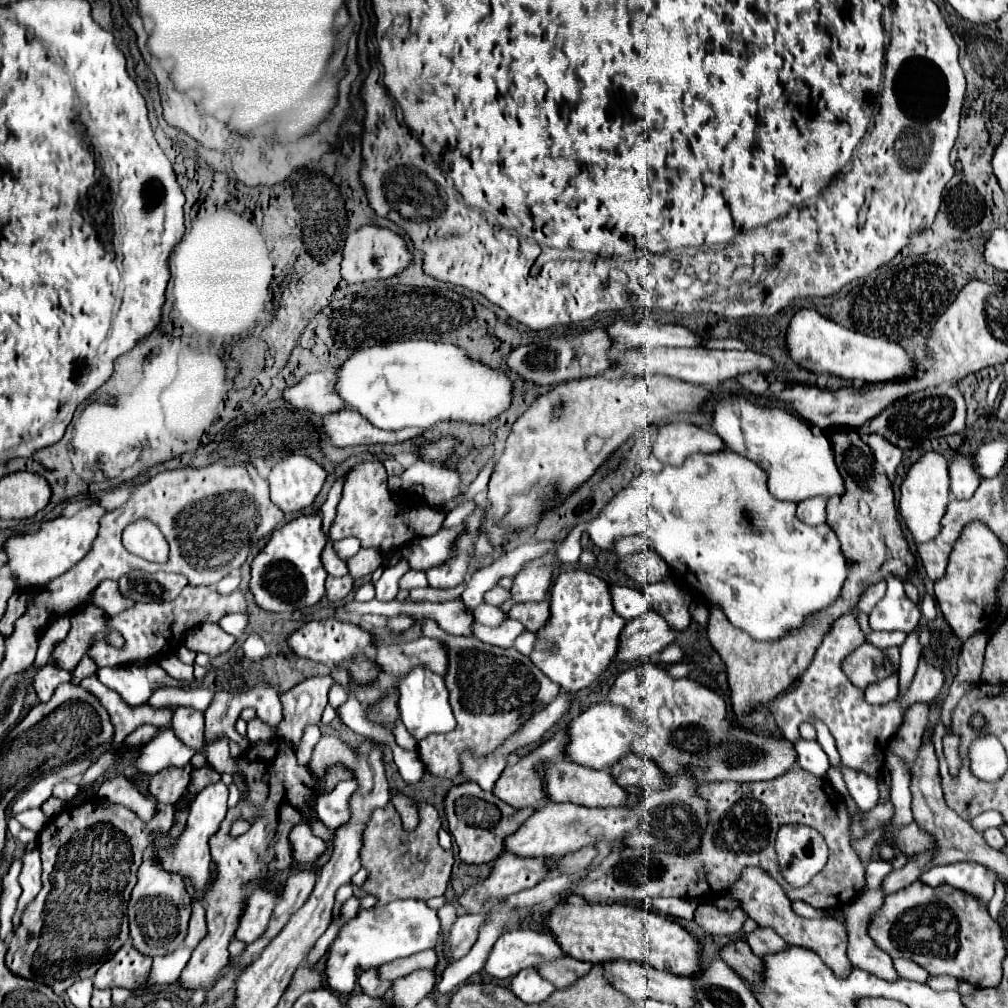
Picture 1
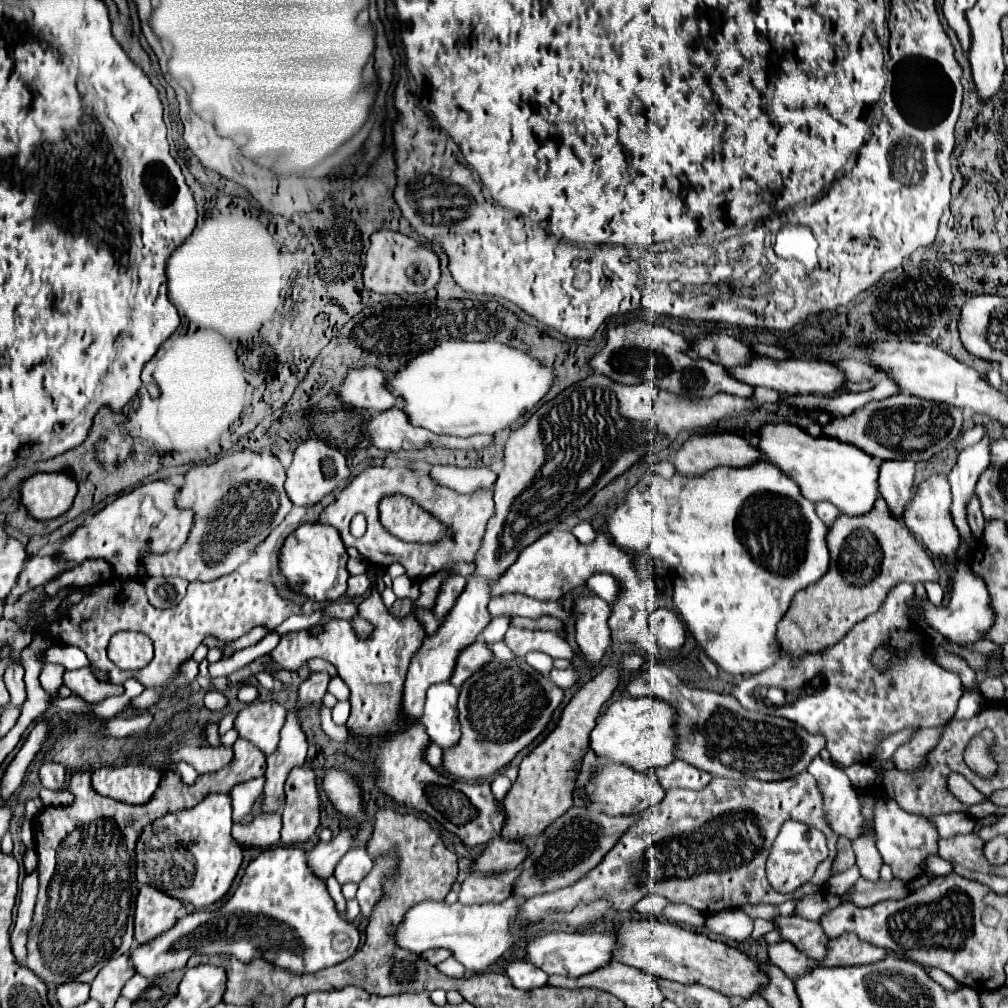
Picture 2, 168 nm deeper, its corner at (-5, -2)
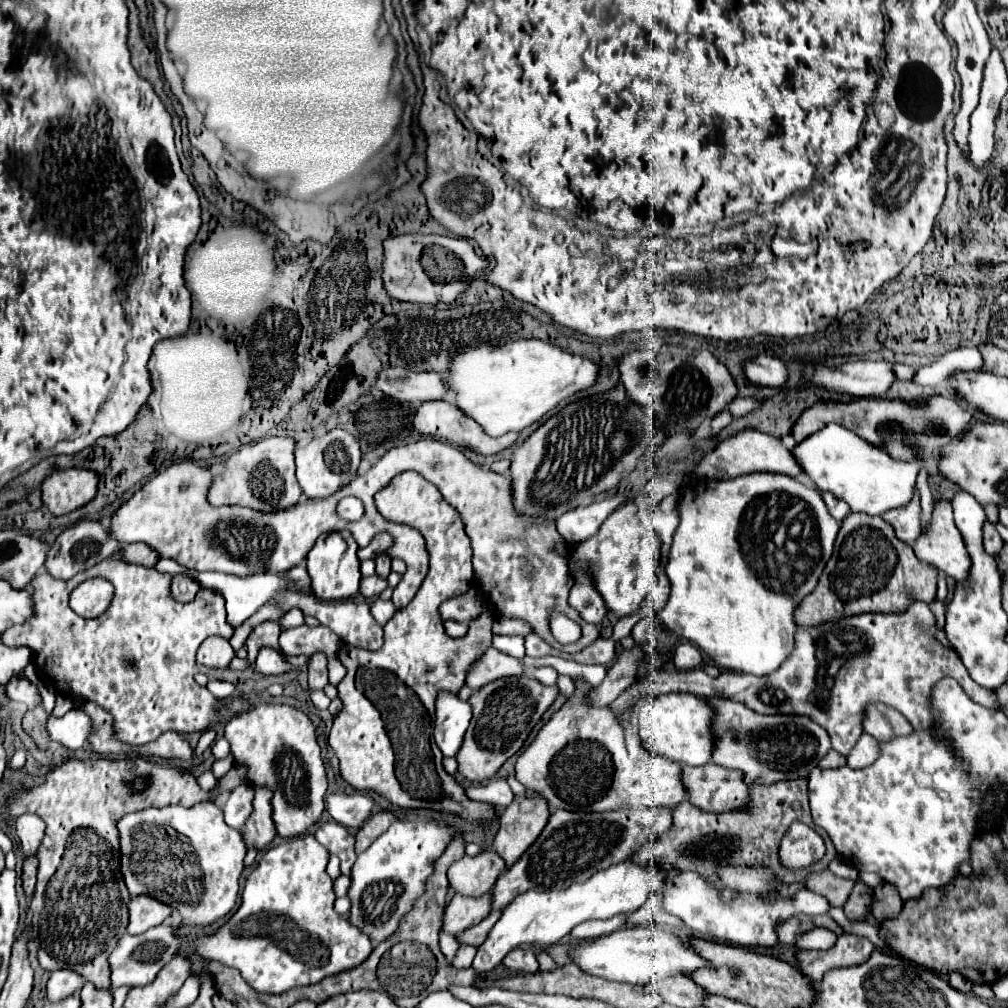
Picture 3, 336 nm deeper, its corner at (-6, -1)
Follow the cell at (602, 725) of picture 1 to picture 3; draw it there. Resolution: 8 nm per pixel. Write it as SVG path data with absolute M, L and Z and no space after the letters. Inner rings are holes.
M673 692L651 698L641 704L641 712L637 714L639 736L651 752L663 754L663 758L679 758L679 762L689 766L707 764L715 750L715 736L711 732L711 710L713 708L707 698L691 692Z

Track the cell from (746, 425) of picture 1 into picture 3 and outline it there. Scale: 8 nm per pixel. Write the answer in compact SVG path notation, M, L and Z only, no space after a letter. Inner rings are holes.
M827 424L801 444L793 448L805 474L825 492L833 492L837 498L849 502L853 512L865 512L869 516L881 516L887 510L907 506L915 494L915 480L919 464L915 460L895 460L881 446L873 446L855 436L839 424Z

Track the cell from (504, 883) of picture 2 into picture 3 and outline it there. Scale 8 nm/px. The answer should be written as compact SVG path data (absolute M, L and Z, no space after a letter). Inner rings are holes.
M455 894L443 914L443 932L457 938L459 932L479 924L491 910L489 896L491 894L483 894L479 898L463 898L461 894Z

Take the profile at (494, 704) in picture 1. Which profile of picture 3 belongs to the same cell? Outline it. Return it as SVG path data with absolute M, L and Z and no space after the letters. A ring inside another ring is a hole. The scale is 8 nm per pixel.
M531 676L501 678L473 692L473 696L469 698L473 706L471 726L457 754L459 772L471 782L483 782L493 778L493 774L505 764L505 760L509 760L523 746L531 728L553 704L557 692L559 690L555 686L543 686Z

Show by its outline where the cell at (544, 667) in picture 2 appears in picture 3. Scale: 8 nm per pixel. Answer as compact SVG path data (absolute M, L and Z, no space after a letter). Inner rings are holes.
M535 668L535 670L533 670L533 676L535 676L541 684L545 684L545 686L553 686L553 684L557 684L559 672L557 672L555 668Z

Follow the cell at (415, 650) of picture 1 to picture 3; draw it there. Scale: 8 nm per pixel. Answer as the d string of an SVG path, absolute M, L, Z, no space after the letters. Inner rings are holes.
M493 648L487 650L487 654L483 654L483 662L479 662L479 666L475 666L475 670L471 670L471 674L467 674L467 686L473 690L483 688L487 682L499 680L499 678L507 678L507 676L521 676L525 672L521 660L503 654L501 650Z

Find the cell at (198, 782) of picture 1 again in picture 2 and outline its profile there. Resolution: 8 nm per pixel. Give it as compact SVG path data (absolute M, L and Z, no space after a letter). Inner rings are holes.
M238 739L234 743L234 761L232 765L198 775L194 785L184 785L180 775L174 771L166 771L160 787L152 795L152 799L144 805L128 805L122 801L114 801L108 797L100 797L90 787L90 773L72 773L68 791L74 793L74 803L66 807L46 807L34 819L36 831L36 851L38 851L38 871L40 871L40 893L34 909L32 927L28 933L28 955L24 965L34 971L44 983L62 985L68 981L84 981L92 983L96 973L106 965L114 955L122 955L130 949L134 941L134 903L138 895L136 881L136 841L142 835L146 825L152 825L156 819L162 819L168 813L178 813L194 807L208 793L230 793L236 783L262 777L266 771L266 755L258 751L258 747L250 745L246 739Z

